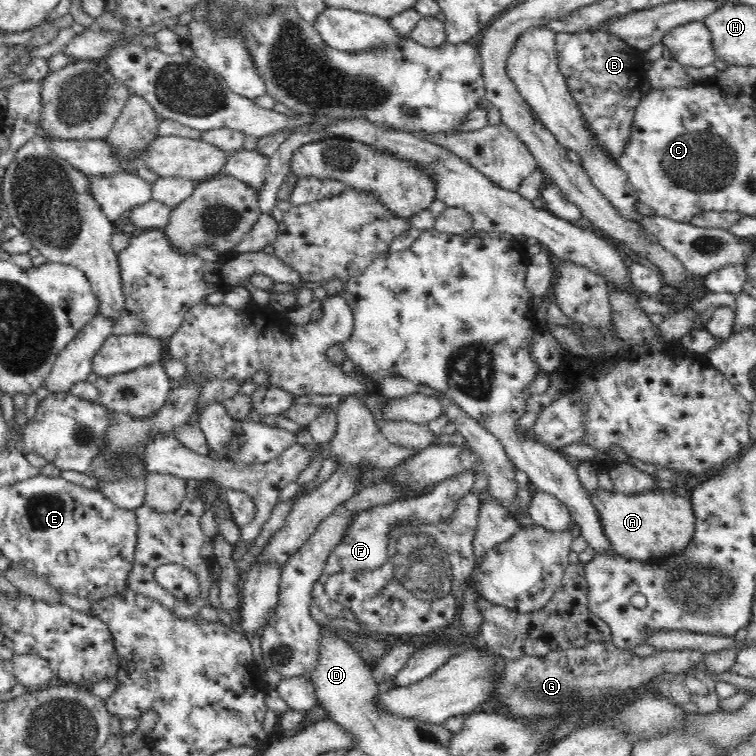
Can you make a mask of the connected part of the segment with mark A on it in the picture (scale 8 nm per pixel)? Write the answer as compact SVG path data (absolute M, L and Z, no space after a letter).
M598 487L596 492L591 494L591 499L600 513L604 531L612 541L615 553L625 560L637 563L659 563L667 557L682 555L685 552L684 548L692 542L696 524L692 503L673 491L654 488L642 494L620 494L614 490L610 492Z

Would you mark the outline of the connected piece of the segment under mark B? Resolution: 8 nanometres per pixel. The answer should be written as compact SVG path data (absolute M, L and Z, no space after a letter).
M598 29L580 33L558 33L555 44L557 65L559 72L566 80L566 87L576 107L580 111L581 120L585 129L592 136L592 144L608 155L614 162L624 155L630 144L631 128L634 124L636 109L642 101L643 93L639 91L645 77L645 57L640 49L629 45L620 39L620 36L611 33L608 29Z

